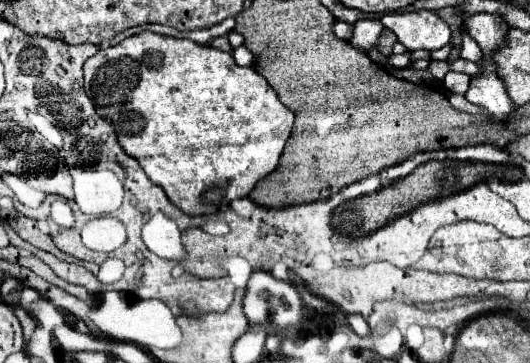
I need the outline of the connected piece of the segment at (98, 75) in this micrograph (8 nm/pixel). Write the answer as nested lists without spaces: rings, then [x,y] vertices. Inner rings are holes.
[[[150,31],[132,35],[118,45],[102,47],[94,57],[90,57],[84,65],[84,87],[86,87],[86,93],[96,107],[96,113],[100,117],[108,117],[112,121],[112,125],[116,127],[120,147],[128,155],[132,155],[134,159],[140,161],[140,165],[146,171],[146,175],[150,177],[150,181],[160,185],[164,189],[166,197],[176,207],[180,207],[186,215],[212,215],[212,213],[218,213],[224,207],[228,207],[232,199],[246,197],[260,179],[264,179],[268,173],[272,173],[276,169],[278,159],[282,155],[282,149],[284,149],[284,143],[290,137],[292,123],[294,123],[294,113],[282,105],[282,101],[278,99],[276,91],[268,85],[268,81],[262,75],[258,75],[254,69],[236,65],[234,57],[230,53],[224,53],[224,51],[214,49],[210,45],[198,45],[194,41],[188,41],[188,39],[156,35]]]

